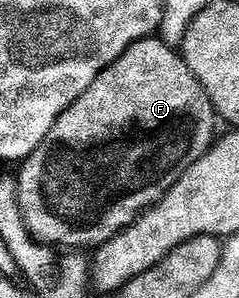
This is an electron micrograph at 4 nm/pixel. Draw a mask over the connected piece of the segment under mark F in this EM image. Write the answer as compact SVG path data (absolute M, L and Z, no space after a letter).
M161 39L138 40L132 46L128 46L128 50L124 50L124 54L120 54L120 58L116 58L116 62L109 64L96 78L96 82L92 82L92 86L88 86L88 90L84 90L84 94L80 94L80 98L76 98L76 102L72 102L72 106L68 106L68 110L64 110L64 114L60 114L60 118L56 118L56 126L52 126L52 130L48 130L48 138L44 138L44 142L40 142L40 146L31 156L27 156L25 160L21 161L22 173L17 173L16 176L18 205L27 230L39 244L57 246L62 250L86 250L84 248L90 247L93 249L95 246L108 242L113 236L129 227L142 213L149 211L151 207L161 202L184 174L184 170L188 170L188 166L192 166L192 162L196 162L209 150L210 145L216 139L214 120L216 121L216 113L204 86L200 86L196 74L192 74L192 70L188 70L181 55L175 49L163 44Z

